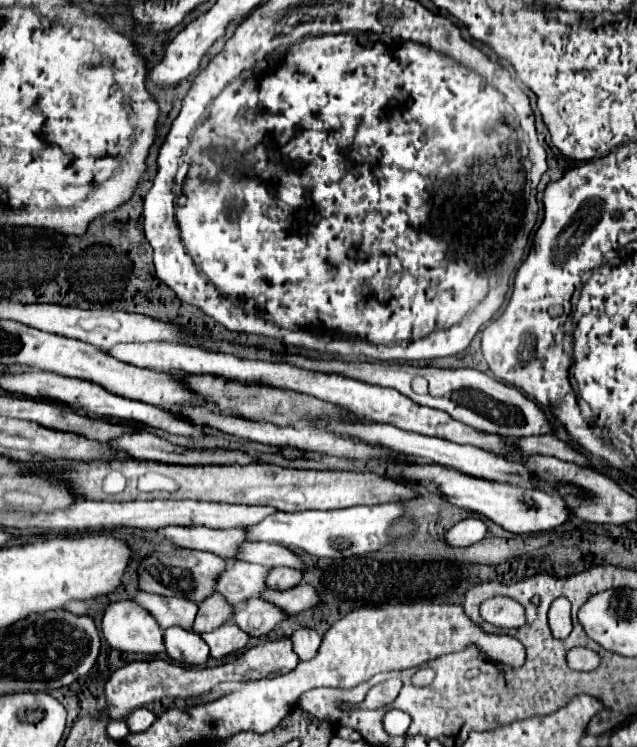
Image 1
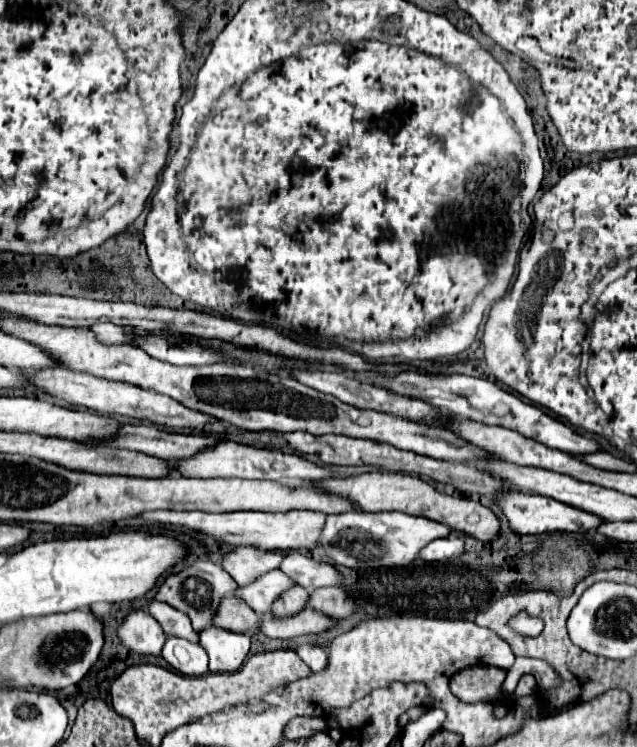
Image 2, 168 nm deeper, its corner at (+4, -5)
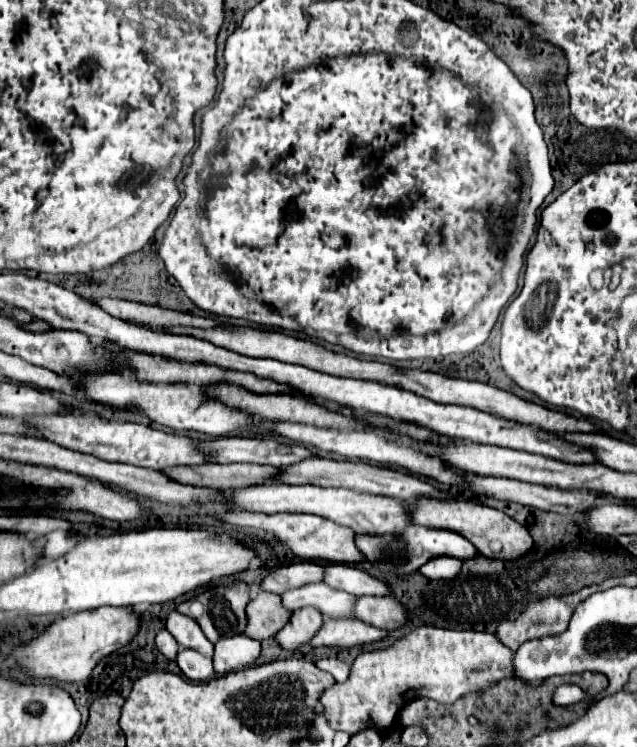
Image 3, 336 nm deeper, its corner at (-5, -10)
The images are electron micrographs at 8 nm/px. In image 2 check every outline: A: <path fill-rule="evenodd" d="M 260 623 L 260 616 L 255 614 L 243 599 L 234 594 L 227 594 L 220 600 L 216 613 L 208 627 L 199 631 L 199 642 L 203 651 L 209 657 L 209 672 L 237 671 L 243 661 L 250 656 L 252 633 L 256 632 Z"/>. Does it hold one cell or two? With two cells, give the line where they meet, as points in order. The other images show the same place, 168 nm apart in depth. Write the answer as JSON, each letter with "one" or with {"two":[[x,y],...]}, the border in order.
{"A":{"two":[[209,626],[219,626],[226,630],[250,633]]}}

